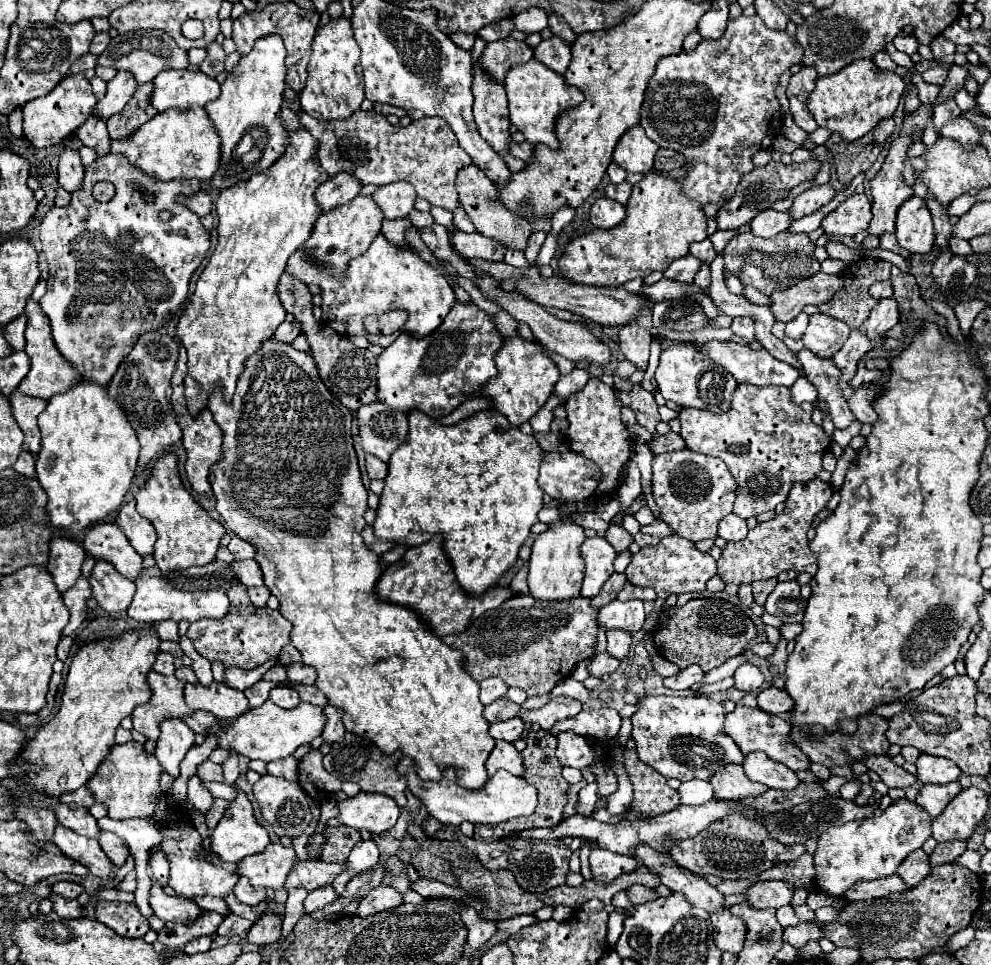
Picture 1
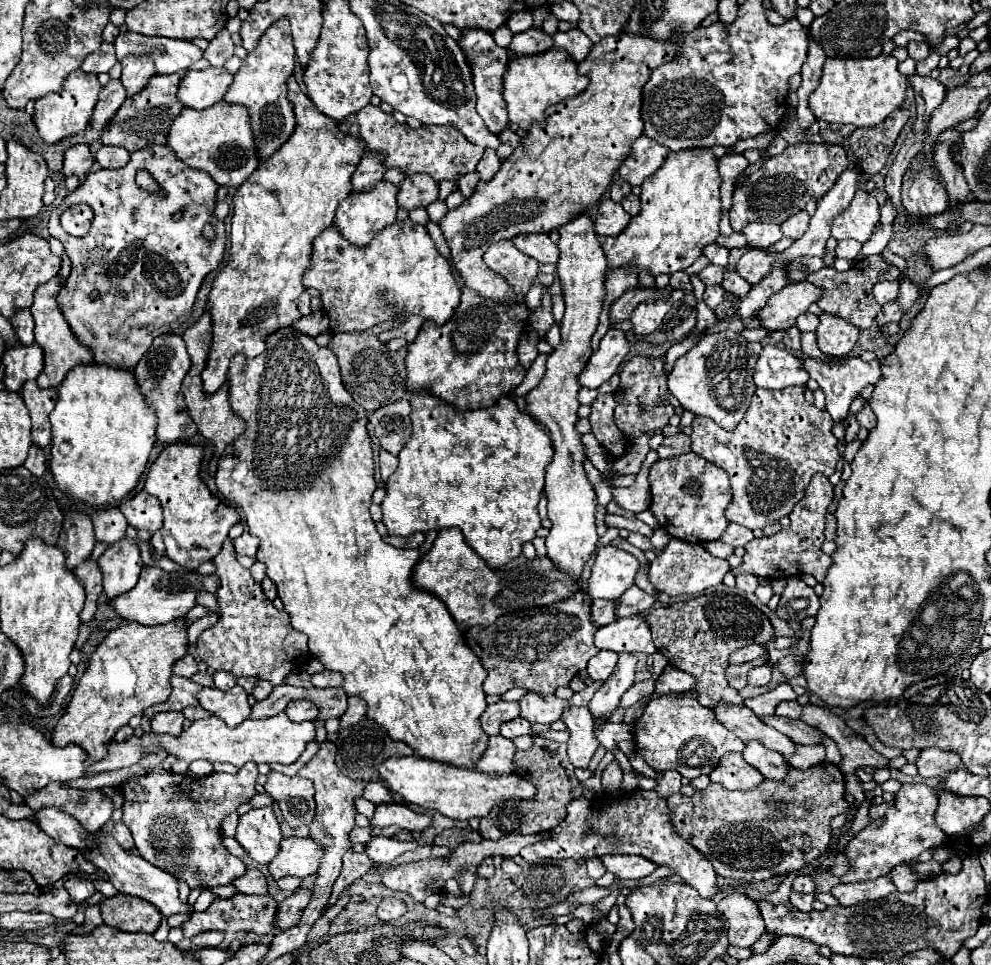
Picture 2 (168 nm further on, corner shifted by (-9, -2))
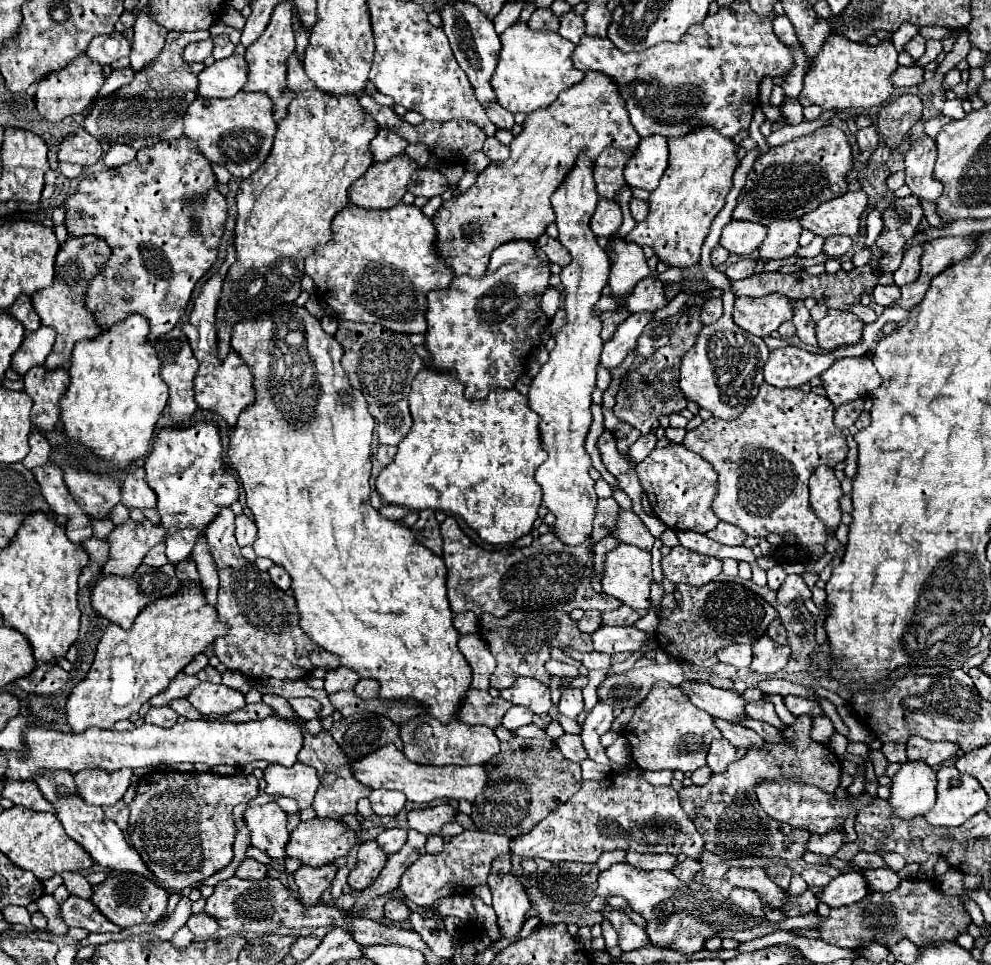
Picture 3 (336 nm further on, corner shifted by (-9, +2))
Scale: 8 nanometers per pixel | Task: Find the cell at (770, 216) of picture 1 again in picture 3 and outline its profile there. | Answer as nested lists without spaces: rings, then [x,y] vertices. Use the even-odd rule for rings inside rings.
[[[730,221],[720,237],[720,245],[734,255],[748,255],[756,251],[766,239],[766,227],[750,221]]]

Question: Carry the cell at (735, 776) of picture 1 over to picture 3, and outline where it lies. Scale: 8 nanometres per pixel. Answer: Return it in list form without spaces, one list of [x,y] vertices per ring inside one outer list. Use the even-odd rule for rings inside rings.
[[[718,739],[714,741],[714,745],[710,745],[708,767],[712,769],[712,773],[724,773],[732,761],[738,761],[744,755],[746,755],[746,749],[736,749],[728,743],[728,739]]]

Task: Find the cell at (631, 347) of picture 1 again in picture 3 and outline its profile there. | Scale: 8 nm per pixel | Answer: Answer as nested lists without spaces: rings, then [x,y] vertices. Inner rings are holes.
[[[654,275],[642,279],[628,295],[626,305],[630,311],[658,311],[666,307],[668,297],[664,293],[664,283]]]

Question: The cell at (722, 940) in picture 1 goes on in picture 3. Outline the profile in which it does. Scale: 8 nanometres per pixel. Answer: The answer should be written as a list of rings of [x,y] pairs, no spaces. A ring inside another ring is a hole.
[[[734,887],[730,893],[730,901],[734,905],[738,905],[748,917],[752,919],[764,919],[764,909],[762,909],[762,901],[756,897],[756,893],[752,889],[742,889],[742,887]]]

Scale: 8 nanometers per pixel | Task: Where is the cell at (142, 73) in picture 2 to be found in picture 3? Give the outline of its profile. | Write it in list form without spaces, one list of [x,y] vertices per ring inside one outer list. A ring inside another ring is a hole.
[[[142,9],[134,23],[130,69],[134,69],[138,73],[150,61],[154,61],[162,53],[166,33],[168,31],[162,29],[162,25],[154,25],[154,21],[150,21],[150,17],[146,17],[146,9]]]

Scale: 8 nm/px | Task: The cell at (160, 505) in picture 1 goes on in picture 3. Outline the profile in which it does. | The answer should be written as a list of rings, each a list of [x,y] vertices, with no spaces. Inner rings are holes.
[[[202,421],[188,429],[162,429],[154,441],[152,453],[146,457],[144,471],[148,485],[158,495],[156,509],[166,529],[166,555],[170,563],[176,565],[190,557],[198,537],[220,509],[238,501],[240,487],[236,479],[224,471],[218,427]]]

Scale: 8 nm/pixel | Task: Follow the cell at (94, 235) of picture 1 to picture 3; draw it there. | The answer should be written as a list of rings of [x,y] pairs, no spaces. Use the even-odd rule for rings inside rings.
[[[188,137],[144,147],[138,151],[136,159],[126,165],[84,177],[78,185],[78,191],[70,195],[62,207],[66,211],[64,225],[70,237],[92,233],[104,239],[112,251],[110,259],[92,277],[86,289],[86,307],[94,315],[96,325],[106,331],[112,325],[124,321],[128,315],[138,313],[150,323],[150,341],[172,331],[186,311],[194,285],[216,263],[220,237],[224,235],[226,225],[226,199],[218,191],[212,163],[198,153],[198,147]],[[200,195],[204,195],[202,205],[186,203],[186,199],[196,199]]]

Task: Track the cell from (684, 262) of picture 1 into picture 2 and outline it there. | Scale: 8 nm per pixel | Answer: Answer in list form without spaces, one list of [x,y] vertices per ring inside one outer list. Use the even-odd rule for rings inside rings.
[[[708,265],[706,269],[702,269],[698,275],[702,277],[702,281],[706,285],[722,285],[722,279],[724,279],[724,271],[726,267],[716,267],[716,265]]]

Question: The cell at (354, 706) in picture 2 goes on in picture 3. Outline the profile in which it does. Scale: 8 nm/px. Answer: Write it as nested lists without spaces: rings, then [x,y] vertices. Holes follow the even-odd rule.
[[[360,679],[354,687],[354,693],[360,697],[360,699],[376,699],[378,695],[378,681],[374,679]]]

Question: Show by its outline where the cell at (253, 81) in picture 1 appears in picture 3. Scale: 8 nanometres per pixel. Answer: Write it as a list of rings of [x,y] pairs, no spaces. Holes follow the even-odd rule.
[[[280,3],[266,31],[246,49],[246,63],[248,63],[248,81],[242,91],[262,91],[270,97],[274,109],[274,121],[280,123],[288,115],[288,105],[294,93],[286,87],[286,59],[294,53],[294,33],[292,33],[292,5]]]

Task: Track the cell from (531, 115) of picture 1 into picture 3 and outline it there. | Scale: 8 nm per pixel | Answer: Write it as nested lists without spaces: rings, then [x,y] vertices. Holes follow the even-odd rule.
[[[516,23],[500,35],[500,41],[502,51],[492,77],[492,87],[498,103],[510,113],[532,113],[540,107],[548,107],[564,89],[584,79],[584,73],[572,63],[574,45],[564,37],[558,37],[558,33],[534,33],[526,29],[524,23]]]

